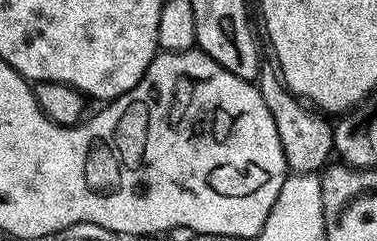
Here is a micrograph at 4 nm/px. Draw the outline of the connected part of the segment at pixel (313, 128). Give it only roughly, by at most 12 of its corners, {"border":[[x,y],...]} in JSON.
{"border":[[277,64],[256,84],[272,111],[287,170],[331,164],[333,124],[291,93]]}

